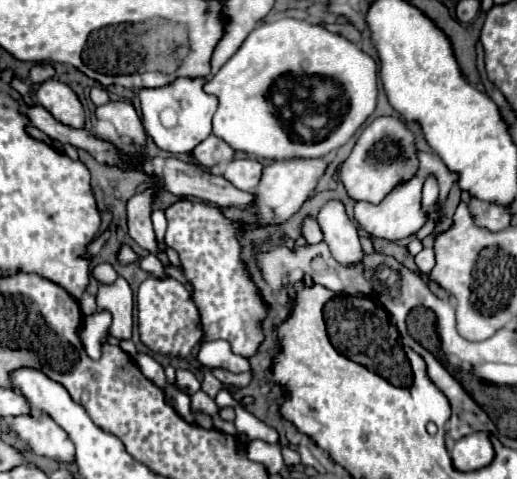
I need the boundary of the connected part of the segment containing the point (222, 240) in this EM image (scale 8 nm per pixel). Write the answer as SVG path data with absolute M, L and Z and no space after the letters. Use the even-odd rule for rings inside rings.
M180 199L164 213L168 219L164 241L178 253L182 275L192 285L190 297L200 313L200 343L226 339L232 347L232 353L246 359L256 355L258 347L264 341L262 323L268 317L270 309L264 303L260 289L252 281L246 263L240 259L242 247L238 241L238 231L250 227L242 221L228 219L220 207L194 199Z

